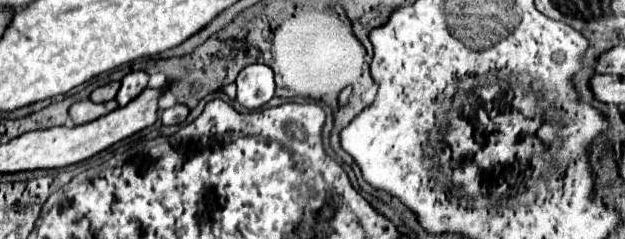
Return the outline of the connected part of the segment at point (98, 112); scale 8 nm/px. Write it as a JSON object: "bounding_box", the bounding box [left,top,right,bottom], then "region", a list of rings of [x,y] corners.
{"bounding_box":[68,99,118,125],"region":[[[82,99],[82,101],[76,101],[68,113],[70,113],[70,119],[76,123],[76,125],[82,125],[82,123],[90,123],[98,117],[104,117],[106,113],[114,111],[118,107],[116,101],[108,101],[108,103],[94,103],[90,99]]]}

